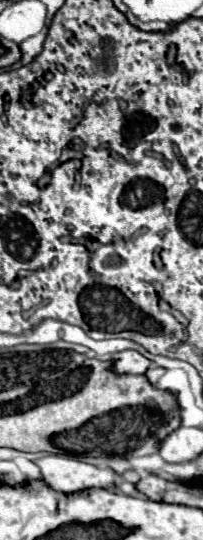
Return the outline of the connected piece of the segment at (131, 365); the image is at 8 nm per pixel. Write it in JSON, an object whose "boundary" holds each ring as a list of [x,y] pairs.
{"boundary":[[[121,351],[121,353],[115,353],[111,357],[113,365],[111,365],[111,371],[123,375],[123,373],[131,373],[131,375],[143,375],[147,371],[147,367],[151,365],[149,359],[145,359],[141,353],[137,351]]]}

